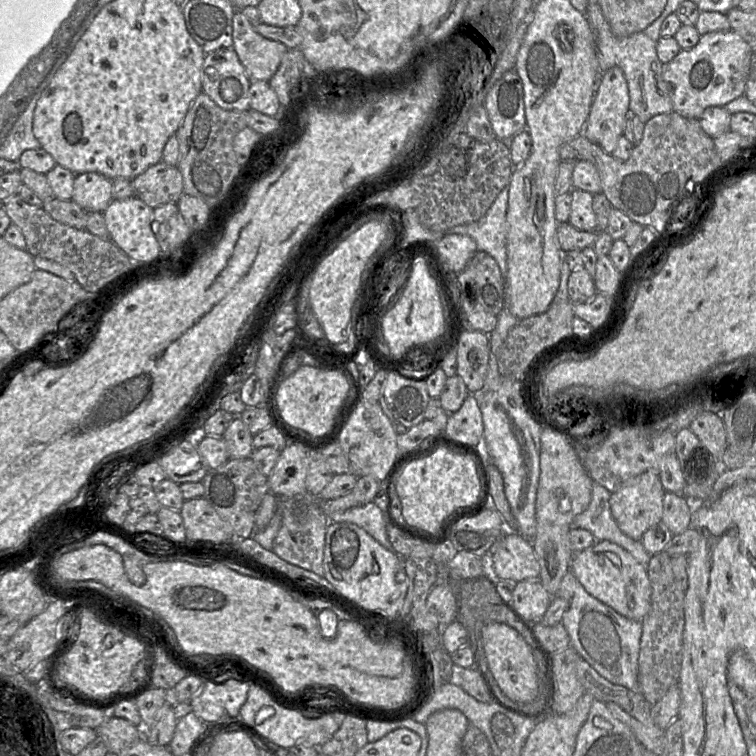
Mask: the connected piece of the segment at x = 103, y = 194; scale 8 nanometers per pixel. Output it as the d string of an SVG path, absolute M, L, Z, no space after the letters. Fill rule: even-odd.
M96 172L75 175L72 200L87 213L103 213L113 200L112 180Z

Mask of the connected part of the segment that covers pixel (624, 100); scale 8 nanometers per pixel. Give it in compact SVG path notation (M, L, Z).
M614 66L603 72L581 135L598 145L606 153L611 154L617 145L619 137L623 135L629 103L629 91L623 70L618 66Z

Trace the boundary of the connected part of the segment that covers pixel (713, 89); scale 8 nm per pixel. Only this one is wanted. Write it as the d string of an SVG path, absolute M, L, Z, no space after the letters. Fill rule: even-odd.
M717 31L702 35L691 49L682 49L667 64L663 64L663 79L668 86L673 111L687 118L699 119L703 111L710 106L725 106L744 94L748 79L753 49L735 31Z

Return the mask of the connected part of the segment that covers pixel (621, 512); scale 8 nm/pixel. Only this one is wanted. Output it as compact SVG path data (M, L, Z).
M646 471L625 482L611 493L609 499L610 510L619 529L633 540L641 541L643 534L661 521L664 495L657 471Z

